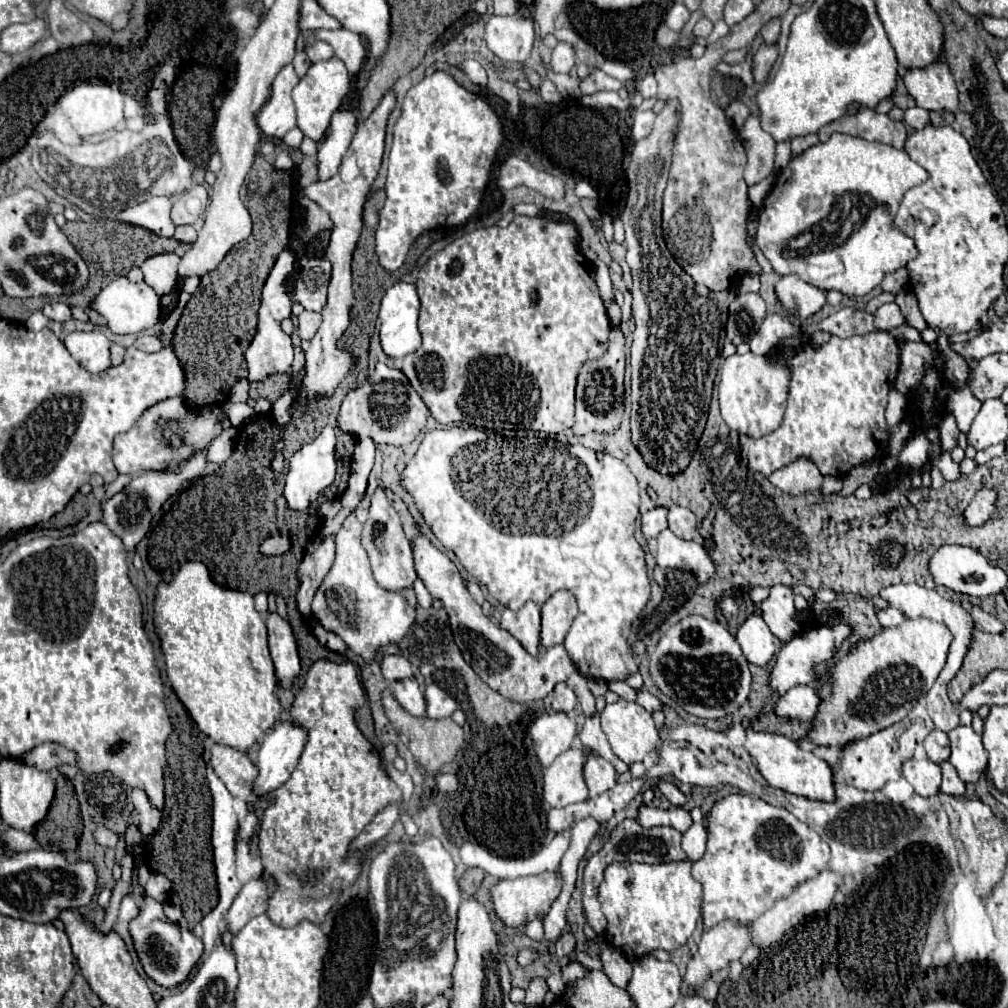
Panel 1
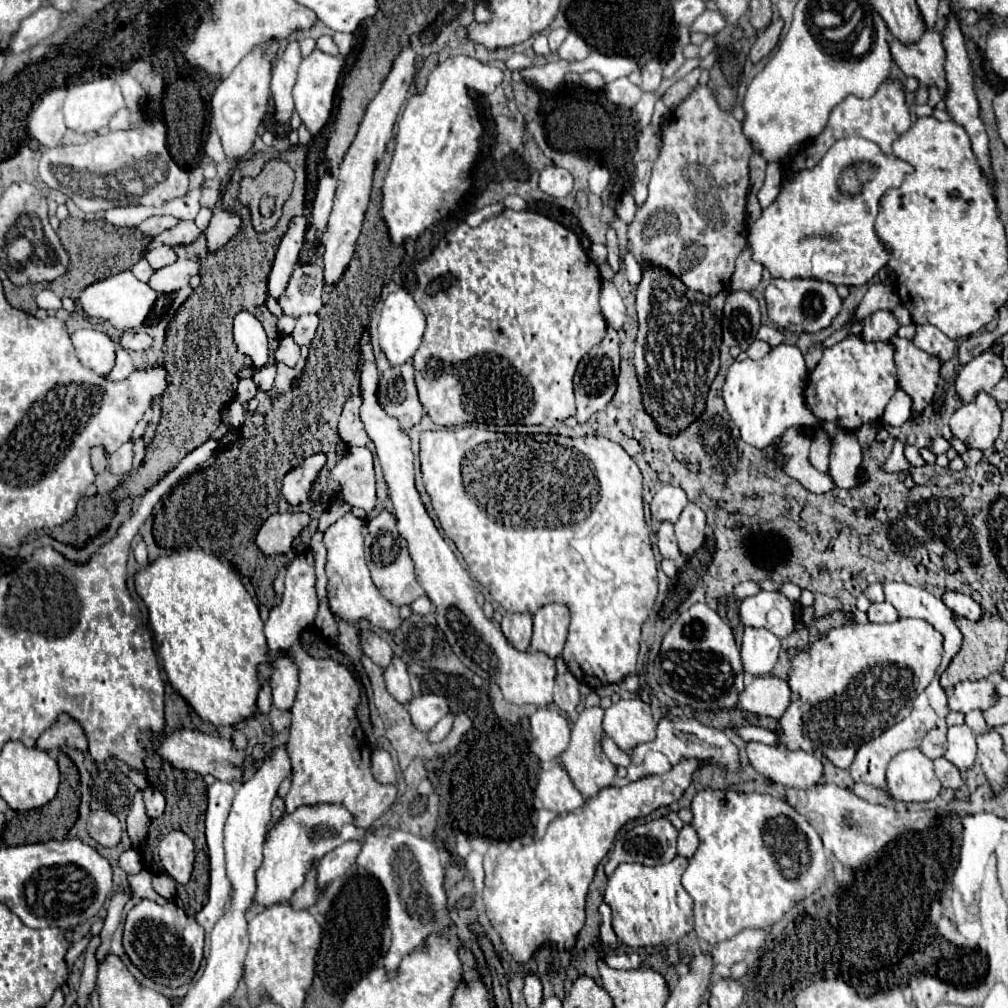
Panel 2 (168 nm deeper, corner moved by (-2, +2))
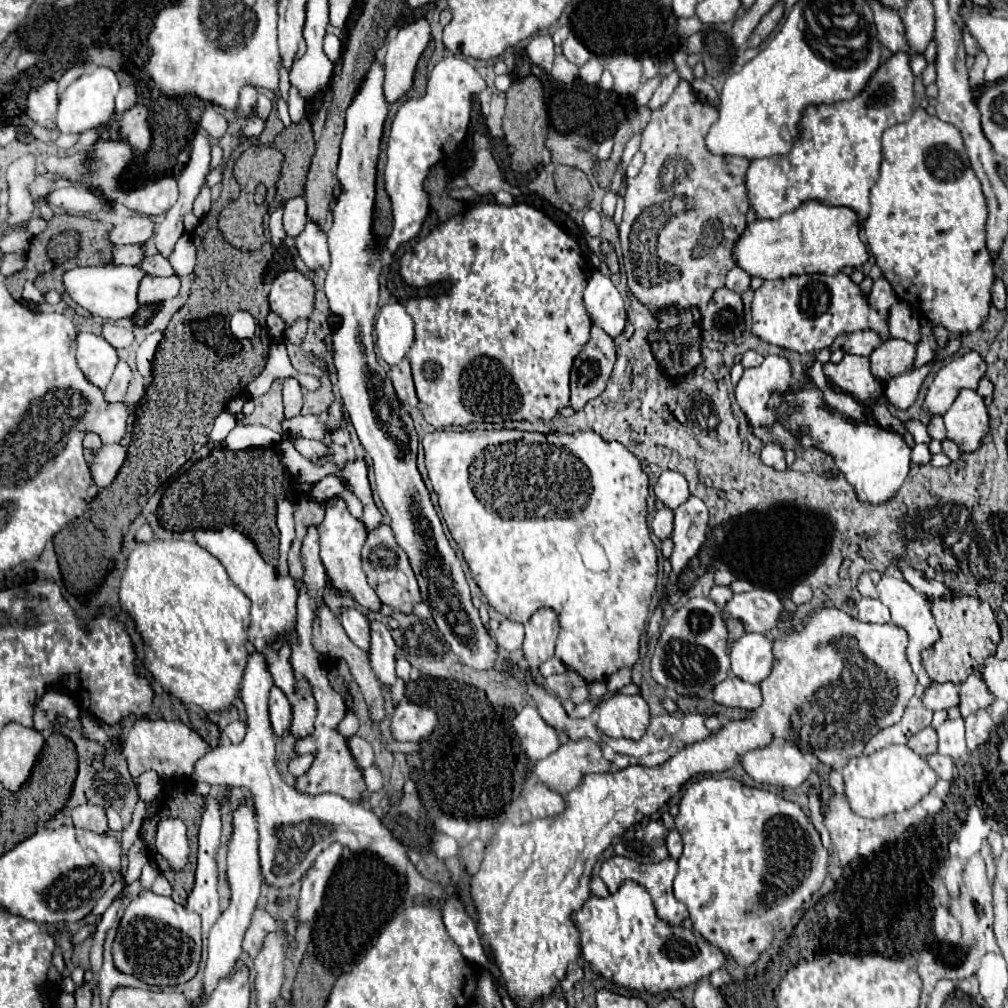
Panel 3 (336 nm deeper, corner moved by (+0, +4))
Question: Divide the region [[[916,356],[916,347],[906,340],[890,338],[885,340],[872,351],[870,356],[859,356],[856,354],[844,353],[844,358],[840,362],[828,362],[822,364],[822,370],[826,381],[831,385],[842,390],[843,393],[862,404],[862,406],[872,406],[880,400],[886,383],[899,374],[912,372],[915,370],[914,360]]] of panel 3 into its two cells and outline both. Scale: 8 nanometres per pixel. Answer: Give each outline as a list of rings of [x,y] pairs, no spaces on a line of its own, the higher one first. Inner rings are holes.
[[[891,337],[870,354],[871,370],[875,377],[887,383],[899,374],[915,370],[915,356],[914,344]]]
[[[844,353],[840,362],[822,364],[822,370],[826,381],[864,407],[876,404],[885,390],[885,381],[874,376],[868,356]]]

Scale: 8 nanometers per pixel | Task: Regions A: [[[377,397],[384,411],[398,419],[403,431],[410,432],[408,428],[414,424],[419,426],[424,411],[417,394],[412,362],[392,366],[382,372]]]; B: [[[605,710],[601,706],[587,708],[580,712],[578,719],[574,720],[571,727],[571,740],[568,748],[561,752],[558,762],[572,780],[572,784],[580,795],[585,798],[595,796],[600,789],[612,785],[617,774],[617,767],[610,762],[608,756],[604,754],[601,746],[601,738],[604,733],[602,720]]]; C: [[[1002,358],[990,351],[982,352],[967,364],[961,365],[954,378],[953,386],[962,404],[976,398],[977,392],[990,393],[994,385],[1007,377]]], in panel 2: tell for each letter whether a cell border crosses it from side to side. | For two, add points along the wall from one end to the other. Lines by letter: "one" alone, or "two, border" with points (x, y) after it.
A: one
B: one
C: one

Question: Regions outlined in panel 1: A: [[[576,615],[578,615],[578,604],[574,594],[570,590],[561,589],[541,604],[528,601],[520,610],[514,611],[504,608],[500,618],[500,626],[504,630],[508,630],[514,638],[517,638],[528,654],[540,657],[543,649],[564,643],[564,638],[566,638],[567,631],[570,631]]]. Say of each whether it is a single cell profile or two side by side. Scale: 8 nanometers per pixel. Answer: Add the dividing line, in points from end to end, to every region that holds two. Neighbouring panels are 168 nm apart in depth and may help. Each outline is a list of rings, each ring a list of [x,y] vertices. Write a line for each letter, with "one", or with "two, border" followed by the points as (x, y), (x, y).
A: two, border (541, 604), (539, 637), (542, 649)

